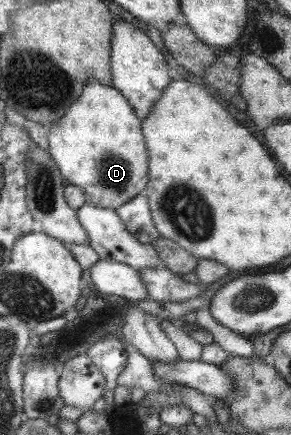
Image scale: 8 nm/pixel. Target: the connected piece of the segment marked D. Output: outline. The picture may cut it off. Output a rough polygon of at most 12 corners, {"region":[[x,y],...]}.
{"region":[[87,79],[47,128],[48,153],[85,202],[144,192],[134,107]]}

